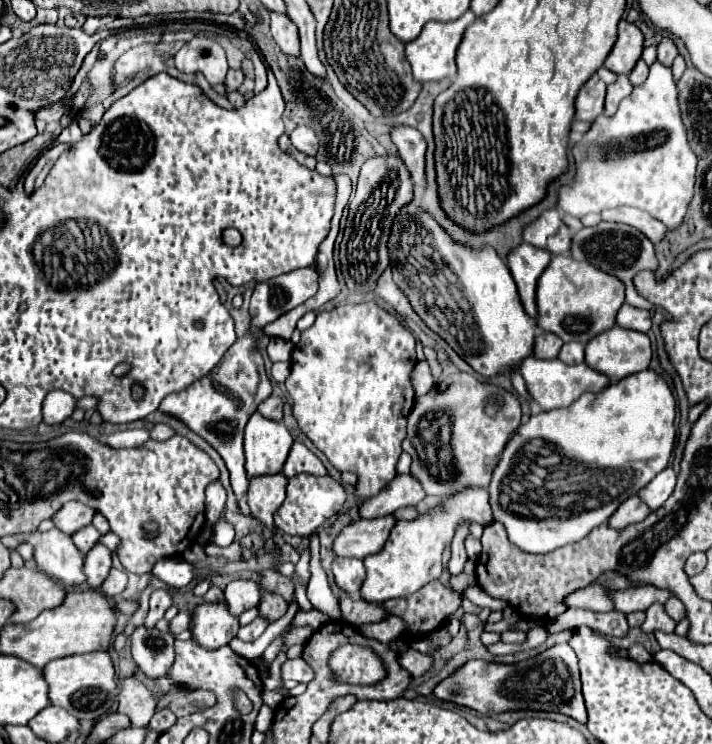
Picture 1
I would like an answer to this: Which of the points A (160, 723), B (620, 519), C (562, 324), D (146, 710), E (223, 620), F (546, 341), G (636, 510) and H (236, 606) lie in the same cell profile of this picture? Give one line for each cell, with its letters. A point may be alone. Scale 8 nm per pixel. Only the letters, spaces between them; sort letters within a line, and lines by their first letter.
A
B G
C
D
E
F
H

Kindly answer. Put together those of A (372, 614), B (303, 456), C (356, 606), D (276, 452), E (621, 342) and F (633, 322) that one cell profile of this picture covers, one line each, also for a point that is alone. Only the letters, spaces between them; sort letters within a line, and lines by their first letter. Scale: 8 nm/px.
A C
B
D
E
F

